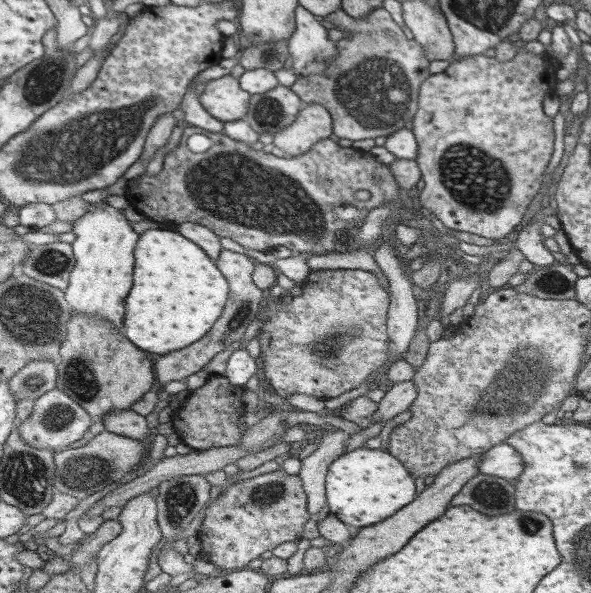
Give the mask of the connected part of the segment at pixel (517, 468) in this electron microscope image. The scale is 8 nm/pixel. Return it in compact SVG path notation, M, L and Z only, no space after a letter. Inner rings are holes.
M506 442L496 444L479 457L479 473L514 482L525 469L521 455Z

